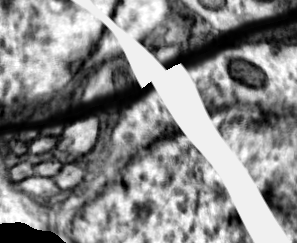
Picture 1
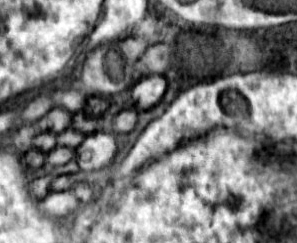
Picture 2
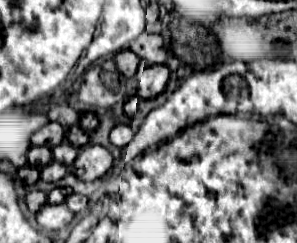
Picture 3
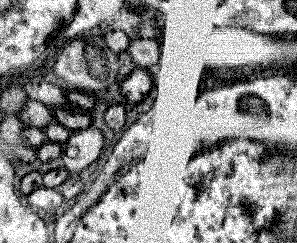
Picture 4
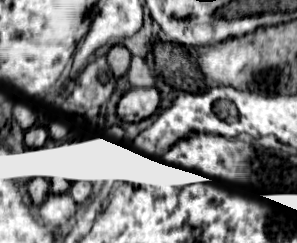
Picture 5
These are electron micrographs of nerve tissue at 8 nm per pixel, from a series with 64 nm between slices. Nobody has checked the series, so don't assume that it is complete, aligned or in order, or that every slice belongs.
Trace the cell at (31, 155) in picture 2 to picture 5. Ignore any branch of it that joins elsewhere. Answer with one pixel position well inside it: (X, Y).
(35, 138)

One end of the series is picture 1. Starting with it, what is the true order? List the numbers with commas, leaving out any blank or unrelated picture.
1, 4, 2, 3, 5

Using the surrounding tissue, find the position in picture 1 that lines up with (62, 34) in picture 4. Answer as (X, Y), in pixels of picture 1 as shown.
(89, 60)

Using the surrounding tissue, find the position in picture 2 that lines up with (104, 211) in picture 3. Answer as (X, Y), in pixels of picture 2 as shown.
(106, 199)

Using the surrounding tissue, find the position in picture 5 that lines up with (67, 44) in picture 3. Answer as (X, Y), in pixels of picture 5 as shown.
(63, 36)

